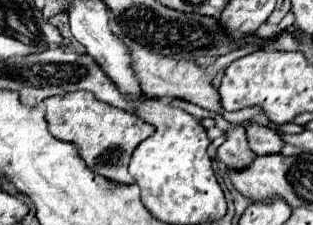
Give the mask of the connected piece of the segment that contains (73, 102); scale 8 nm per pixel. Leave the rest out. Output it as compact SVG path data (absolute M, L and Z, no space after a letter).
M75 91L49 97L43 103L47 109L45 119L49 123L51 135L55 139L73 141L79 157L87 163L91 171L99 173L105 179L113 179L113 183L127 183L127 185L135 183L135 179L127 171L127 165L135 147L155 131L153 125L141 121L139 117L119 107L109 107L107 103L101 103L89 91Z

